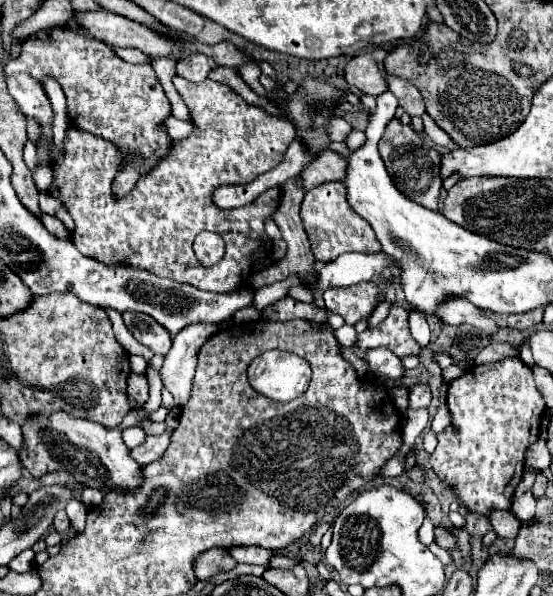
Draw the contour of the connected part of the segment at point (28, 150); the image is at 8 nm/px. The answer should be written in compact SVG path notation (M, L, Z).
M27 140L24 146L23 159L31 171L33 171L38 164L37 148L36 145L30 140Z

